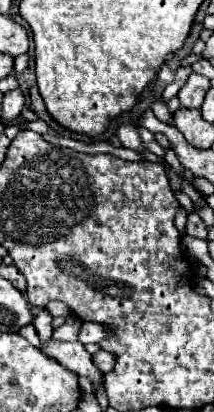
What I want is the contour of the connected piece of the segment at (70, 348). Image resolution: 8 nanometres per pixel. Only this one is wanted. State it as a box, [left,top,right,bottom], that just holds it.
[41,339,101,387]

